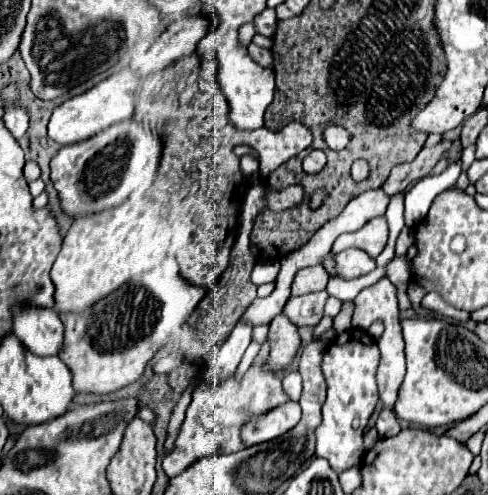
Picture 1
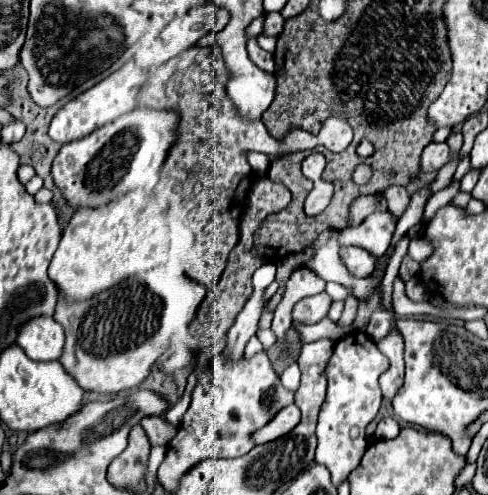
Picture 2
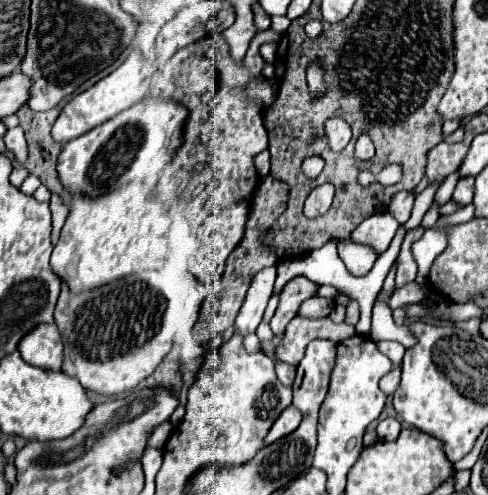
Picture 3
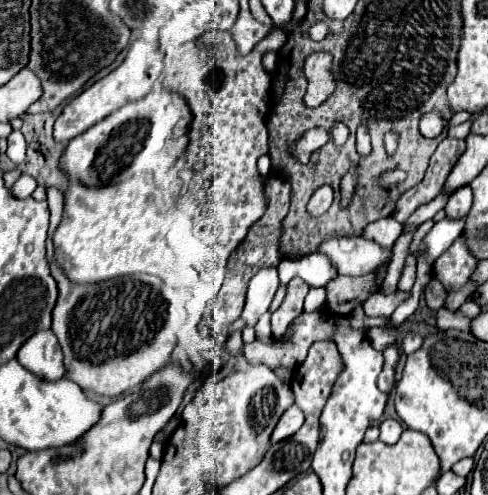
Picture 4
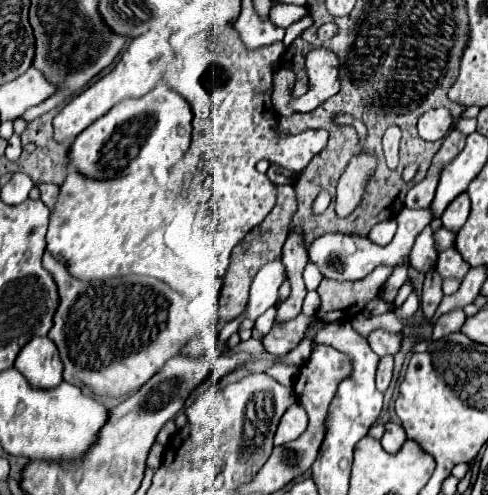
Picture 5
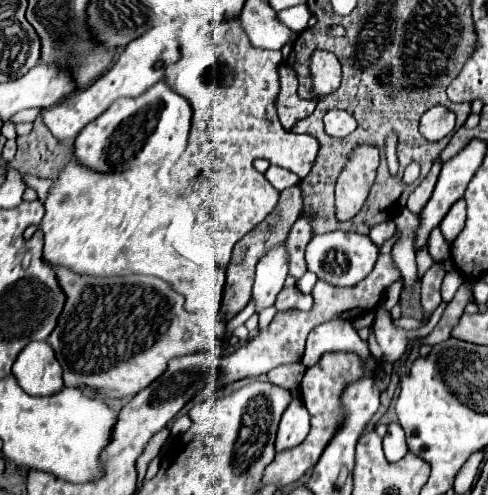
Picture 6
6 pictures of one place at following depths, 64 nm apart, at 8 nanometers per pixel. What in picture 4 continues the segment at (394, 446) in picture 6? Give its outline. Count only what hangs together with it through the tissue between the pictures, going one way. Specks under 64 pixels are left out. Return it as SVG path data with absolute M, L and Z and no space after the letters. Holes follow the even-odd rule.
M384 420L382 426L380 426L380 440L384 444L396 444L400 440L402 432L404 432L404 428L400 426L400 422L396 422L396 420Z

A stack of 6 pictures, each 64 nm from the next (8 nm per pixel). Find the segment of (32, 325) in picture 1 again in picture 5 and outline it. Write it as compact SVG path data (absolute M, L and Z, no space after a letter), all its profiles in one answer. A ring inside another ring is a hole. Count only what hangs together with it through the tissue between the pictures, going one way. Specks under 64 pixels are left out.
M48 336L30 340L18 354L14 368L34 388L48 390L62 382L62 362Z

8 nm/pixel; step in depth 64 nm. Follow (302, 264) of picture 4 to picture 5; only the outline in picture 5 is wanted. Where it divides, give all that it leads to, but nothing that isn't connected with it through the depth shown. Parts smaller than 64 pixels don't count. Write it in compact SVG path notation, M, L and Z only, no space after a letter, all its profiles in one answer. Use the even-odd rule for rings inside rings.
M308 262L306 270L304 270L304 284L306 284L306 290L316 290L320 282L322 282L320 270L316 270L316 264Z

